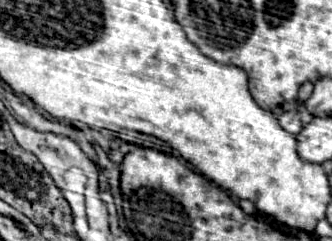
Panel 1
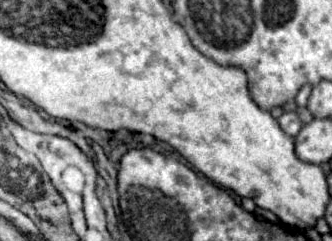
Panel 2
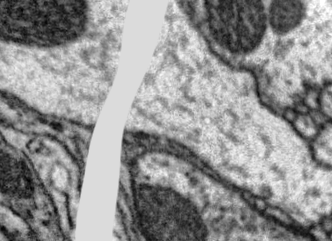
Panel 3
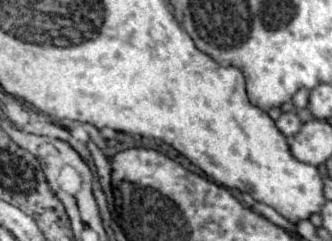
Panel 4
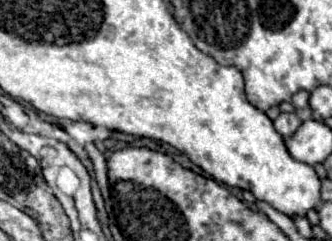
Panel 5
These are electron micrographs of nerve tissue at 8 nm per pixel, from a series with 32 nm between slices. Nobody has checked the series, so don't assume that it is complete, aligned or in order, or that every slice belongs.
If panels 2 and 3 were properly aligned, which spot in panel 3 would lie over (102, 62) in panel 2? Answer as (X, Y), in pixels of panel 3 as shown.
(87, 60)

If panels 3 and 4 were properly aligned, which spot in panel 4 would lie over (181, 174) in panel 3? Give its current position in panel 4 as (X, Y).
(165, 171)

